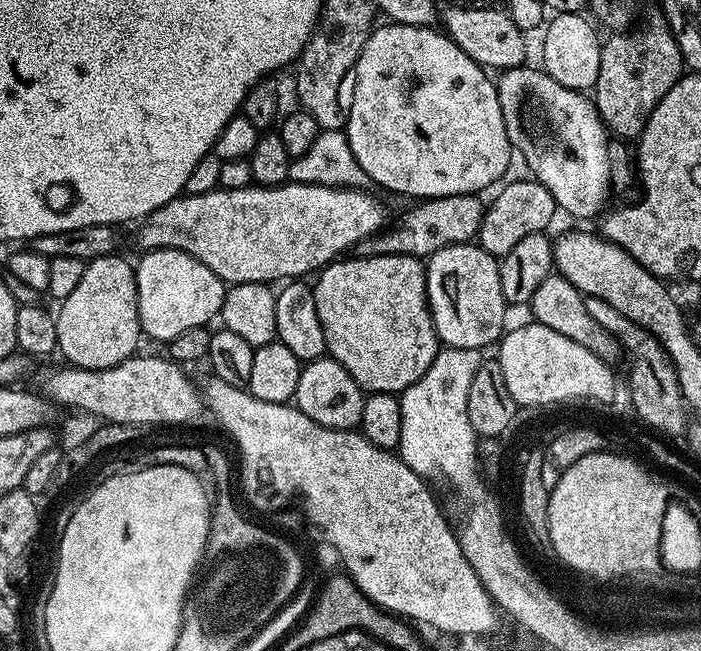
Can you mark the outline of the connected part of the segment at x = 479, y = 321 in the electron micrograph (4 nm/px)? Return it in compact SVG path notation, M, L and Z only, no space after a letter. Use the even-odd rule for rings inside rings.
M476 242L448 244L427 257L424 290L428 293L436 339L441 345L475 350L499 341L501 329L488 328L492 323L502 323L506 311L502 286L498 282L499 269L497 257Z

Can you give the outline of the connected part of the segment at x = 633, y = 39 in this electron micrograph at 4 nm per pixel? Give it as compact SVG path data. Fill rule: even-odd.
M655 15L650 17L641 28L634 29L635 27L633 27L631 30L617 31L615 34L609 35L612 37L608 41L605 39L600 45L594 103L597 114L613 137L639 137L640 130L648 115L654 110L654 106L658 106L658 102L664 97L666 90L670 90L670 86L674 86L674 82L682 75L682 57L680 47L676 45L676 36L668 27L668 22L663 15Z

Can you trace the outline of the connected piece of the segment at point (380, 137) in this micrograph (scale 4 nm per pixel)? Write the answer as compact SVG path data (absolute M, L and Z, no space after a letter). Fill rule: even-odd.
M385 25L368 33L350 80L352 101L346 104L346 131L358 166L366 170L373 185L416 196L412 198L483 193L483 188L490 187L507 170L513 151L499 115L495 83L488 81L489 73L443 31L435 32L432 26Z

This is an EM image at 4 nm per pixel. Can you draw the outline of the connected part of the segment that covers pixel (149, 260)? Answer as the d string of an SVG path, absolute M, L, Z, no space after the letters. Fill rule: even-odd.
M154 248L143 253L144 257L141 258L140 264L135 265L136 284L137 284L137 310L140 315L140 331L145 337L148 336L152 340L161 340L161 342L167 342L178 338L178 334L182 334L182 330L194 330L195 328L202 328L211 325L211 320L215 321L220 315L220 307L224 301L224 294L226 291L225 281L220 280L214 274L214 270L202 263L198 258L194 258L190 254L186 254L182 250L174 250L173 248Z

